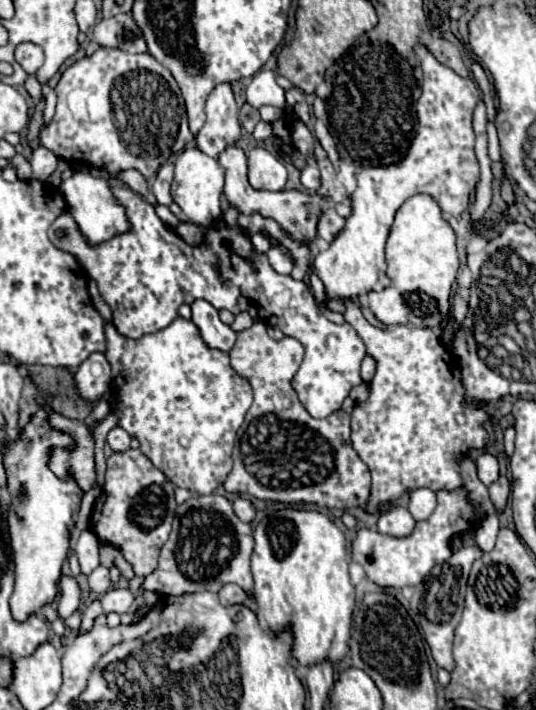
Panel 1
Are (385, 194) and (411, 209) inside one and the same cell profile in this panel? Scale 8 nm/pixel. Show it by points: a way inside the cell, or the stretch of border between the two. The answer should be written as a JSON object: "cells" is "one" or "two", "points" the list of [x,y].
{"cells":"two","points":[[385,257],[385,245],[396,212],[412,196],[428,194],[438,203],[440,210],[446,217]]}

